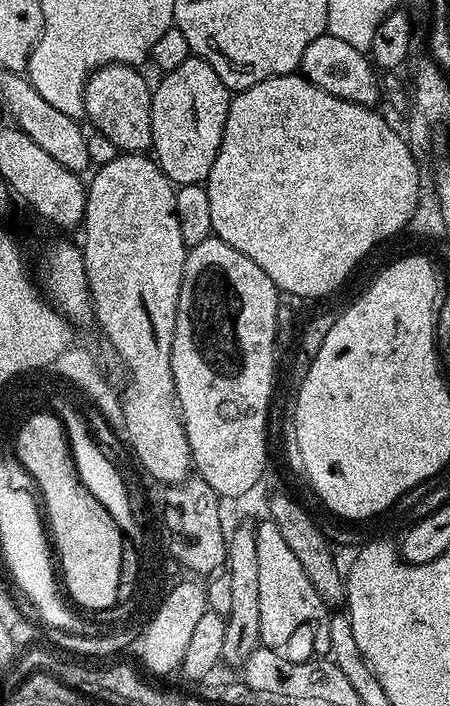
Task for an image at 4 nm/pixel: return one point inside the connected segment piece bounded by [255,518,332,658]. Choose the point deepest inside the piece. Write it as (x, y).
(287, 601)

